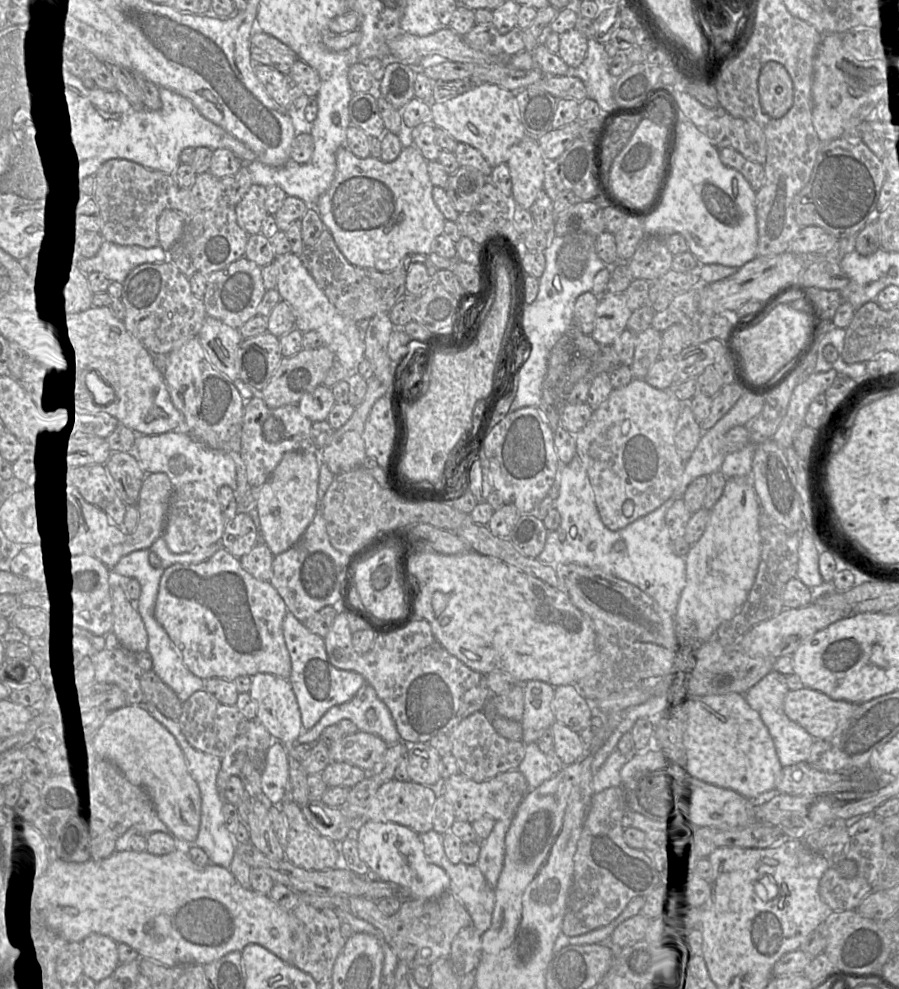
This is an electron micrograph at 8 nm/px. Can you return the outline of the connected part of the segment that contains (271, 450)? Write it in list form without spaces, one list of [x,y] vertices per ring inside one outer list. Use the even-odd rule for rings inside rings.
[[[259,395],[246,400],[241,430],[241,448],[239,455],[245,463],[245,472],[250,487],[261,487],[271,476],[283,456],[292,451],[313,451],[311,442],[312,423],[298,409],[297,405],[269,408]]]

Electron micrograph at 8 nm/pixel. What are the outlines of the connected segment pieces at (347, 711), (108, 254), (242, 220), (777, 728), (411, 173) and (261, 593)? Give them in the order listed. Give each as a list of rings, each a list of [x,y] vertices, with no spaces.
[[[369,685],[362,687],[350,701],[330,708],[313,728],[299,735],[297,742],[316,743],[324,728],[342,719],[352,721],[358,731],[378,735],[388,746],[402,742],[389,708]]]
[[[104,241],[95,256],[79,258],[79,265],[86,273],[100,272],[110,281],[122,283],[135,267],[165,261],[168,261],[168,252],[159,245],[144,248]]]
[[[253,184],[235,206],[238,225],[249,235],[259,234],[268,212],[265,208],[266,187]]]
[[[772,670],[744,694],[747,703],[759,713],[766,725],[782,766],[807,761],[812,745],[816,741],[803,727],[786,715],[784,700],[789,691],[782,675]]]
[[[342,145],[336,152],[333,181],[314,207],[337,247],[350,263],[379,272],[390,272],[408,257],[432,253],[433,240],[443,234],[447,220],[434,202],[433,188],[428,174],[428,161],[415,145],[403,147],[399,156],[392,162],[371,156],[359,158]]]
[[[220,548],[209,559],[201,563],[174,564],[164,570],[159,582],[154,615],[158,623],[164,628],[170,639],[181,652],[185,666],[194,675],[203,680],[209,678],[234,680],[239,676],[253,676],[257,673],[268,673],[282,678],[288,678],[291,672],[291,659],[283,634],[283,621],[287,612],[288,609],[284,600],[269,581],[261,581],[254,578],[243,569],[238,558],[231,555],[226,549]]]

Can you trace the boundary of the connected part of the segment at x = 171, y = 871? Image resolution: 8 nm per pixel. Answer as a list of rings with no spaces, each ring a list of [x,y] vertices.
[[[184,847],[163,855],[151,854],[146,850],[142,852],[115,851],[107,858],[97,861],[89,860],[83,863],[69,863],[56,859],[47,872],[34,882],[34,887],[40,895],[42,909],[47,922],[68,942],[82,942],[90,934],[102,934],[109,936],[117,943],[122,942],[131,946],[139,953],[141,958],[149,958],[166,966],[182,964],[205,965],[222,958],[230,952],[242,951],[248,944],[259,944],[284,962],[288,964],[290,962],[292,935],[294,935],[292,910],[287,911],[281,908],[268,895],[259,894],[251,888],[243,887],[228,868],[213,863],[206,865],[196,864],[187,855]]]

